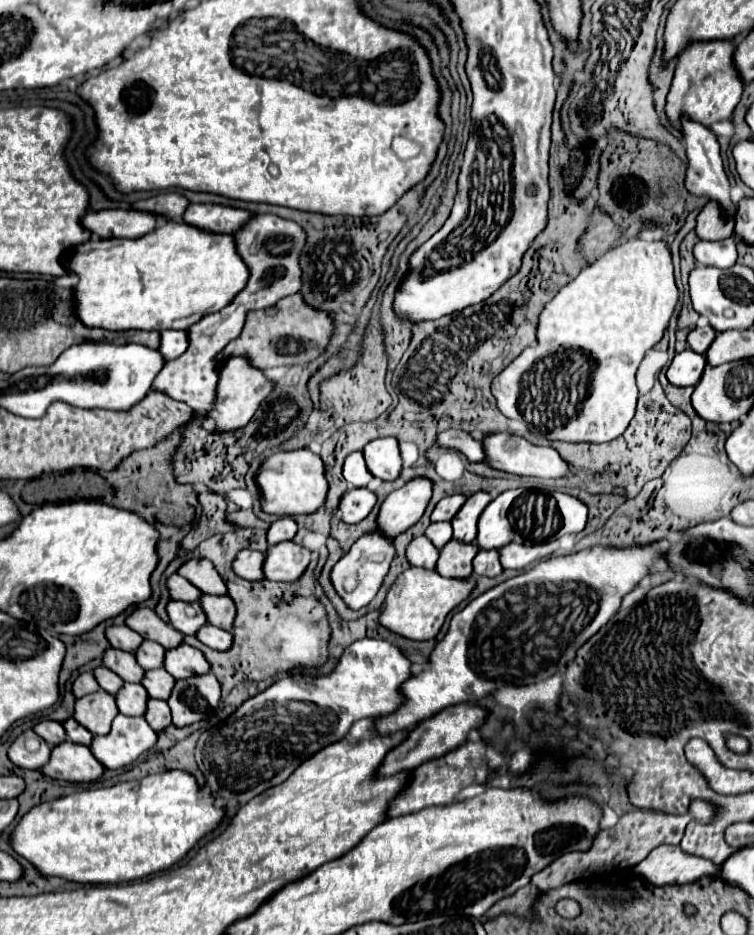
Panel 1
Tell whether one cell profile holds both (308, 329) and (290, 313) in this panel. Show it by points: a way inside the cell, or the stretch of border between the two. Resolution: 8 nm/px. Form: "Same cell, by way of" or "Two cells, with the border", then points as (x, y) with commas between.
Same cell, by way of (297, 322)

